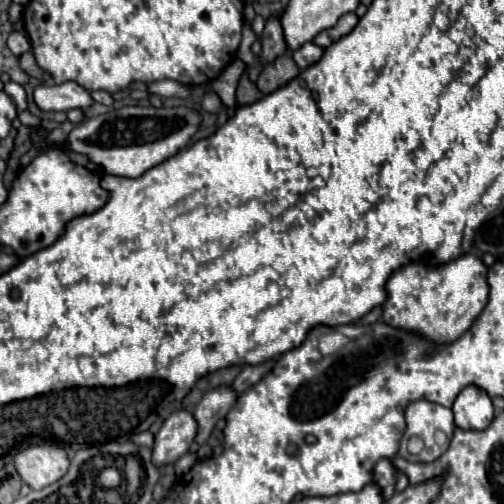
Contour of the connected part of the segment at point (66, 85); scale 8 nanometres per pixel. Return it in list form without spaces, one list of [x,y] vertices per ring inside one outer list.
[[[63,82],[55,86],[37,86],[33,92],[35,104],[45,112],[71,110],[71,108],[87,108],[93,104],[89,92],[75,82]]]

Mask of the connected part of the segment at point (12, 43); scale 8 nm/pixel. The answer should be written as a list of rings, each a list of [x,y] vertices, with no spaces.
[[[11,32],[9,40],[7,40],[7,46],[9,46],[9,50],[15,56],[21,56],[21,54],[25,54],[25,52],[31,50],[31,42],[29,42],[29,38],[27,38],[25,32]]]

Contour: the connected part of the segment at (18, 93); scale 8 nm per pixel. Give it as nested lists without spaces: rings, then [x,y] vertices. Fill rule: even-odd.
[[[7,82],[5,84],[5,88],[3,88],[11,98],[13,98],[13,102],[17,104],[17,110],[21,112],[21,110],[25,110],[27,108],[27,100],[25,100],[25,90],[17,84],[17,82]]]

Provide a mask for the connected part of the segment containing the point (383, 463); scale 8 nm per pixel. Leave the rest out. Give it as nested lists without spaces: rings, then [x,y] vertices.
[[[385,458],[385,460],[379,460],[375,464],[373,474],[375,474],[375,484],[381,488],[381,492],[385,496],[385,502],[387,502],[393,496],[393,492],[395,492],[397,470],[395,470],[395,466],[391,466],[391,460]]]

